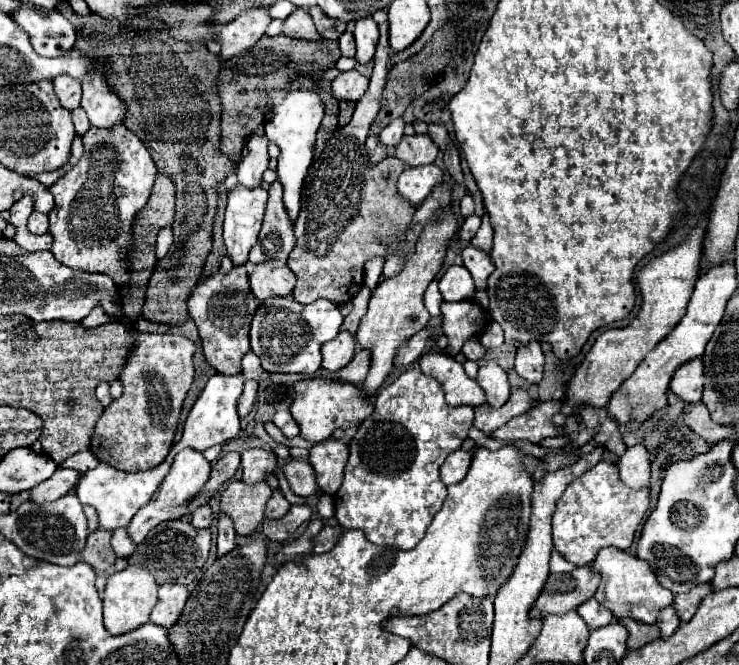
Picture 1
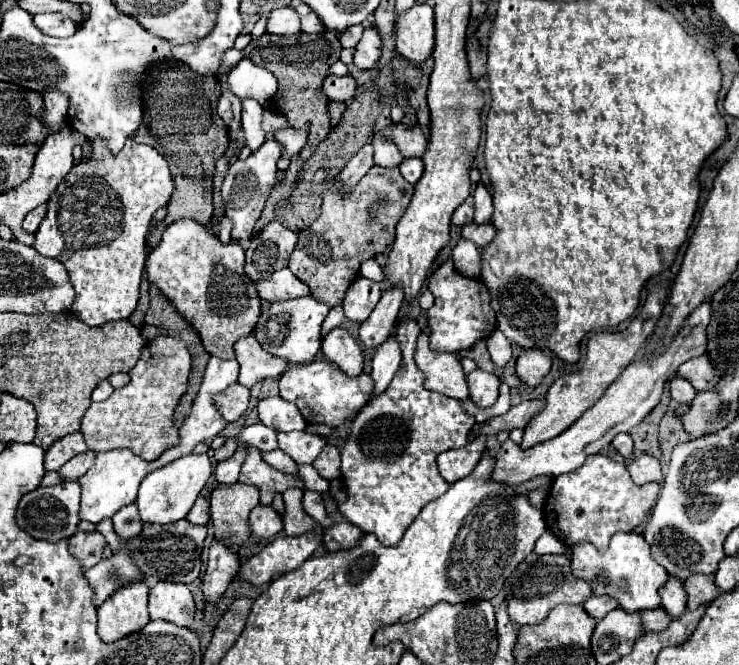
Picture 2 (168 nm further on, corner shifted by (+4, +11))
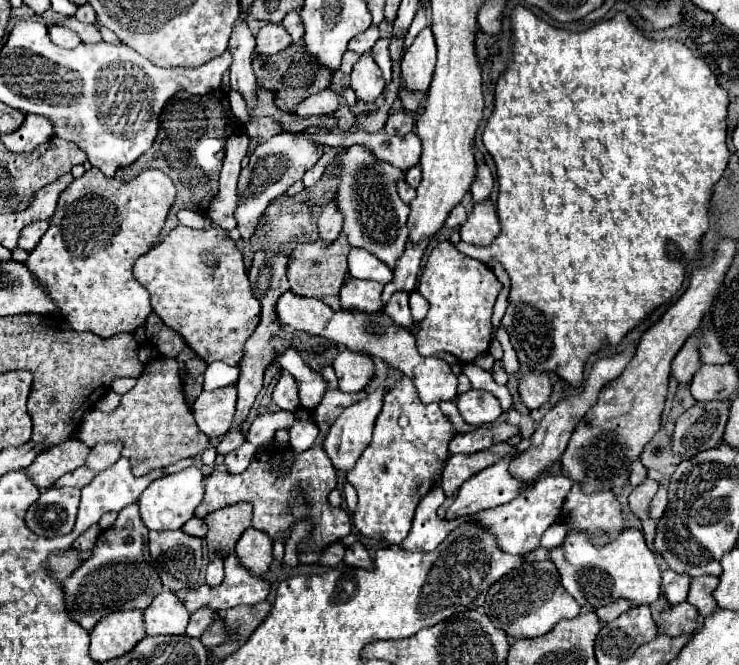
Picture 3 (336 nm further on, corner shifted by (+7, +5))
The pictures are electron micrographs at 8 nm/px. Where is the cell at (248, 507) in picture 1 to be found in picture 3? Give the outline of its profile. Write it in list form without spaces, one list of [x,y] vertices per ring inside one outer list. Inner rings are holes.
[[[238,502],[232,506],[220,508],[216,512],[210,512],[204,520],[208,524],[208,534],[206,534],[208,556],[210,560],[216,560],[216,558],[224,560],[234,550],[242,532],[250,526],[252,504]]]

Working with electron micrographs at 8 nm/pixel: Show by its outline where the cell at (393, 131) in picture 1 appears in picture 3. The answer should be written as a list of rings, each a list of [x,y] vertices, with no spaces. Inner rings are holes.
[[[404,176],[396,180],[396,188],[398,188],[398,194],[400,194],[400,198],[402,198],[406,204],[408,204],[408,202],[410,202],[410,200],[416,196],[416,190],[408,186],[408,182],[404,180]]]

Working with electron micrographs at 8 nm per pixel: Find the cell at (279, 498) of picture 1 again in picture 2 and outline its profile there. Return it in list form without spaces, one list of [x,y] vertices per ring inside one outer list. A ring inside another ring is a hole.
[[[255,506],[249,516],[249,526],[255,542],[267,542],[283,530],[283,522],[271,506]]]

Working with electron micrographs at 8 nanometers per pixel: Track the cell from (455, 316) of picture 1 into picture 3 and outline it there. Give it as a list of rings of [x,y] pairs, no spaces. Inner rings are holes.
[[[446,240],[428,256],[416,290],[430,304],[416,334],[420,354],[436,356],[440,352],[450,352],[462,362],[472,362],[480,352],[488,352],[492,340],[492,310],[496,296],[502,290],[492,268],[458,252],[456,246]]]

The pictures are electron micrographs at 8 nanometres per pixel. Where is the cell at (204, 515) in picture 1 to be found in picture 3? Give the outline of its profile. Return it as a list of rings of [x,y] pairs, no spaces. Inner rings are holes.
[[[190,518],[184,526],[182,526],[182,530],[186,532],[186,534],[192,534],[192,536],[198,536],[198,538],[204,538],[206,536],[206,530],[208,530],[208,526],[206,526],[206,522],[202,520],[202,518]]]

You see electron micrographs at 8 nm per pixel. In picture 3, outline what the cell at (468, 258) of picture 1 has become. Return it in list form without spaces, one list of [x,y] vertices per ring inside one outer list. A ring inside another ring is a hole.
[[[490,200],[480,202],[480,206],[474,206],[468,220],[460,226],[460,238],[464,242],[478,244],[478,246],[492,244],[498,234],[500,234],[500,224]]]

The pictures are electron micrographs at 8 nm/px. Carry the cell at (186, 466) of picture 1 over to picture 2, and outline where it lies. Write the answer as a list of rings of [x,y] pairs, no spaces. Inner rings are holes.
[[[189,454],[159,470],[153,470],[139,486],[137,506],[139,506],[141,520],[157,522],[157,524],[169,524],[169,522],[183,520],[187,512],[191,510],[191,506],[195,504],[197,496],[201,494],[211,474],[213,474],[213,464],[207,454]]]

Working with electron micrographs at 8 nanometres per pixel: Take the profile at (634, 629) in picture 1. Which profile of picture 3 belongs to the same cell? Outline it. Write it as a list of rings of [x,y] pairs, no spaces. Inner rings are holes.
[[[684,602],[680,606],[670,606],[668,610],[662,610],[656,618],[656,626],[658,632],[664,636],[680,636],[688,630],[696,630],[696,616],[698,610]]]

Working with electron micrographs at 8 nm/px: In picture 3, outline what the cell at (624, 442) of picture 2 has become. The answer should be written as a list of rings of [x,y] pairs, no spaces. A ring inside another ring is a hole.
[[[634,460],[630,464],[630,484],[638,486],[640,482],[644,482],[644,478],[646,478],[646,468],[642,466],[640,460]]]

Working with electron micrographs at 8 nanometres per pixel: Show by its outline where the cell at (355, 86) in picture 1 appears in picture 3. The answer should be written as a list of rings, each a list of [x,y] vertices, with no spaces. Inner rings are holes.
[[[330,88],[320,90],[312,96],[308,96],[304,102],[300,102],[300,106],[296,108],[298,116],[322,116],[322,114],[334,114],[340,106],[338,94]]]

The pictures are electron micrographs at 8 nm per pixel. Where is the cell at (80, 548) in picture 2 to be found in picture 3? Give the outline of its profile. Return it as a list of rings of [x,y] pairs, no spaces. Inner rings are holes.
[[[70,548],[70,550],[66,550],[66,552],[60,554],[60,556],[52,556],[48,564],[50,564],[50,570],[52,570],[52,574],[56,576],[56,580],[64,582],[82,562],[84,562],[82,552],[76,550],[76,548]]]

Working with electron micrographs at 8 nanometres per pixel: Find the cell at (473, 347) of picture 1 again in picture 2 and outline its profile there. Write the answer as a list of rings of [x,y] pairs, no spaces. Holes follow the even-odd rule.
[[[479,340],[479,344],[475,344],[475,348],[469,348],[469,350],[461,352],[461,356],[467,356],[467,358],[475,360],[475,364],[477,364],[481,370],[493,372],[493,368],[495,368],[495,364],[491,362],[491,356],[489,356],[489,352],[487,352],[485,340]]]

